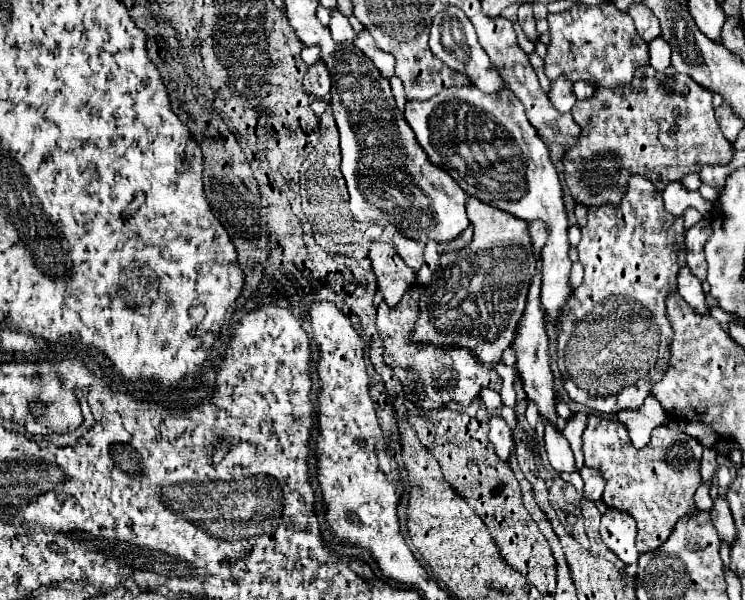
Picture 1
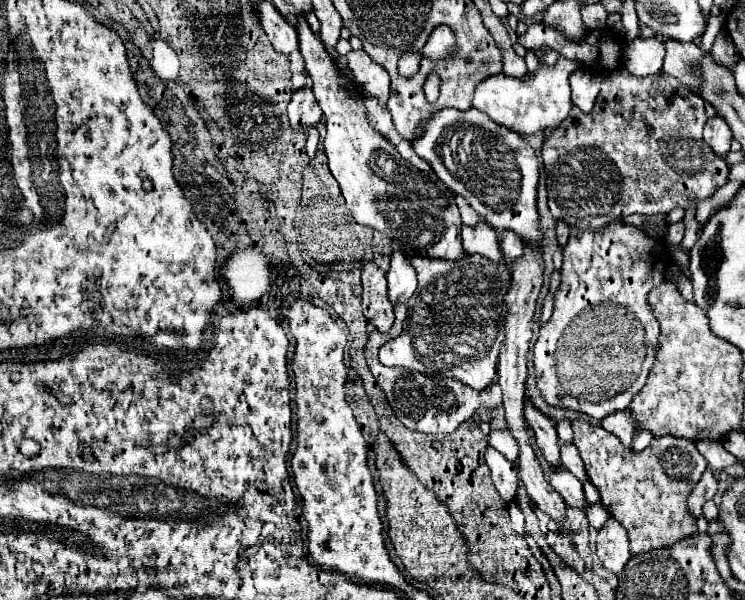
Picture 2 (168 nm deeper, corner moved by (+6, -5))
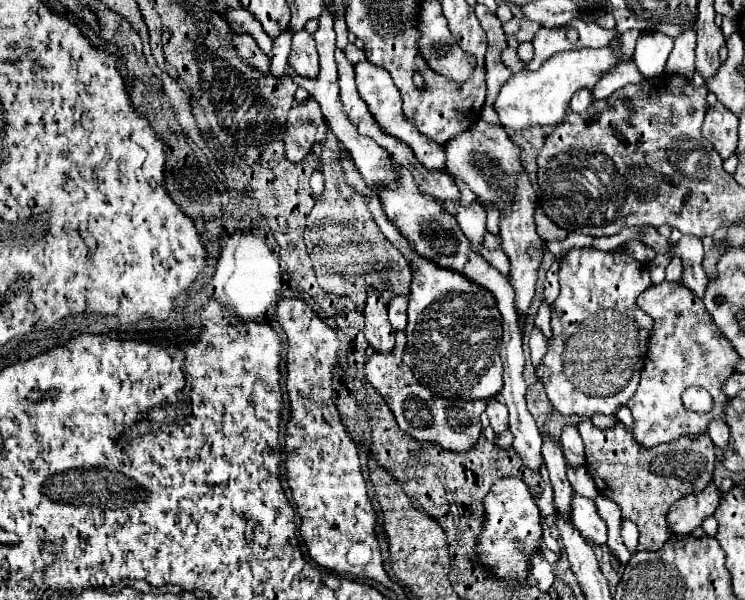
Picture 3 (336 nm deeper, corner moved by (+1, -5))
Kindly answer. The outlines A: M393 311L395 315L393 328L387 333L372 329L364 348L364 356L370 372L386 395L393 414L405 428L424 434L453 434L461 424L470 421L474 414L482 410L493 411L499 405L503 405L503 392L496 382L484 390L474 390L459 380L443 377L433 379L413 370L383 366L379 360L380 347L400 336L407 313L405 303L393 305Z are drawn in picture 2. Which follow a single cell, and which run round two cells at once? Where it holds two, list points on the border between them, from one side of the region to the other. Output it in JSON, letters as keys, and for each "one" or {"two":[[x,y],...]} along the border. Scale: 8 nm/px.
{"A":"one"}

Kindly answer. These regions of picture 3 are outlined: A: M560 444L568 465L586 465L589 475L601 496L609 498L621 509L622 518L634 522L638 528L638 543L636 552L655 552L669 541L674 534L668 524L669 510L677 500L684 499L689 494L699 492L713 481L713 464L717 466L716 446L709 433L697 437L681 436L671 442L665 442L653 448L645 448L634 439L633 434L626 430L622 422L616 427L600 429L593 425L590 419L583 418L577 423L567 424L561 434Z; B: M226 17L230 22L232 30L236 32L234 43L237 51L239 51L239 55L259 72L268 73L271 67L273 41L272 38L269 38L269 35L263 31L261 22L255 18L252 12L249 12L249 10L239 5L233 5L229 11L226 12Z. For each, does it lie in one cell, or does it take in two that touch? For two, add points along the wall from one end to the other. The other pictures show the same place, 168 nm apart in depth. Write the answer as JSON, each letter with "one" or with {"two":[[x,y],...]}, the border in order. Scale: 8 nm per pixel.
{"A":{"two":[[577,423],[576,428],[583,442],[586,464]]},"B":{"two":[[236,35],[250,33],[258,45],[271,57]]}}

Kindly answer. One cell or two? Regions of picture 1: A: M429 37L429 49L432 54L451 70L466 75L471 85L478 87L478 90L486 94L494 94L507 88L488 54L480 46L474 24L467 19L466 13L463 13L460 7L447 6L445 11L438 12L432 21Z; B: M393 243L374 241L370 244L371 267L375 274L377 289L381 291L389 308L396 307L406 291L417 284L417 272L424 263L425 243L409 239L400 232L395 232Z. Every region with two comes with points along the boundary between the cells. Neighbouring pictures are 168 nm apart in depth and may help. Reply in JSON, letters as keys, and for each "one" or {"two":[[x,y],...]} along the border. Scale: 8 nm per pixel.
{"A":"one","B":{"two":[[393,243],[397,254],[412,269],[417,271]]}}

